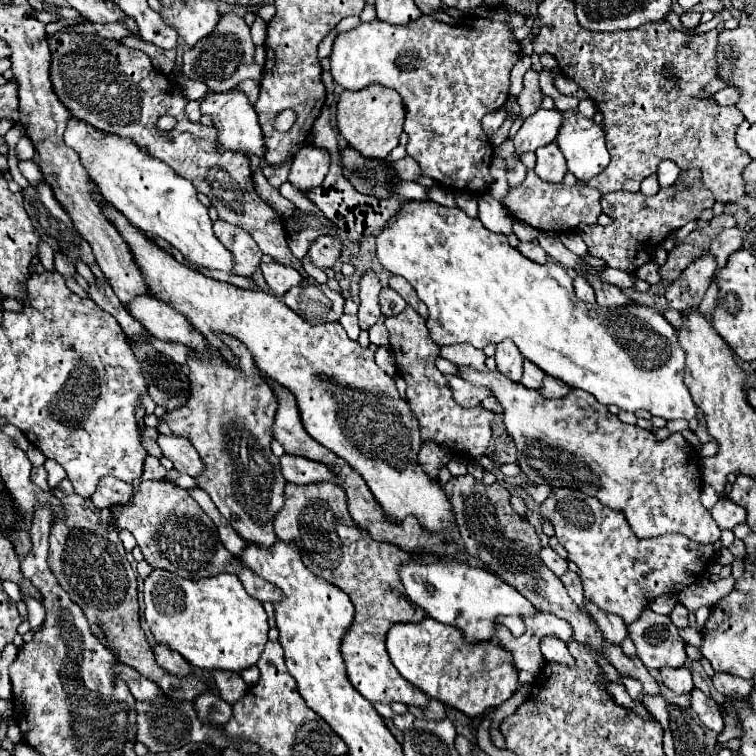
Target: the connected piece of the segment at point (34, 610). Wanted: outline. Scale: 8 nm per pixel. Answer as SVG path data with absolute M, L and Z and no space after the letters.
M21 591L21 599L25 601L25 605L29 609L29 615L27 615L29 625L41 625L45 619L45 609L43 609L41 601L37 601L35 597L31 597L29 593L23 593L23 591Z

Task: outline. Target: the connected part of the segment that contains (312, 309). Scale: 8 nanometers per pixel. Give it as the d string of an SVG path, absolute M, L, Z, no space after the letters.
M305 279L303 285L289 289L283 301L311 325L339 321L343 315L343 297L331 291L327 285L321 287L311 279Z

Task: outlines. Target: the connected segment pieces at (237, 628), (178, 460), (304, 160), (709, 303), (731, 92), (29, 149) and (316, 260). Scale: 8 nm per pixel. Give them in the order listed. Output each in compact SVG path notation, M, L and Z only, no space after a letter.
M153 569L145 577L145 621L155 641L181 653L201 669L243 671L257 663L267 643L267 613L263 603L249 597L239 577L217 575L213 583L189 583L187 579Z
M159 435L157 439L163 455L171 459L173 467L181 473L187 473L191 477L199 477L205 471L205 463L199 459L199 453L193 449L193 445L187 439L175 437L175 435Z
M303 145L291 163L289 171L289 183L299 187L301 191L307 191L311 187L319 187L329 171L329 151L315 147L315 145Z
M712 282L707 290L701 304L699 305L699 309L707 319L710 321L713 318L713 309L717 303L718 297L718 285L715 282Z
M727 87L727 89L721 89L717 91L715 95L715 101L721 103L721 105L735 105L739 101L739 89L737 87Z
M25 135L25 137L21 137L21 141L15 145L15 153L17 153L17 159L19 159L19 161L33 159L35 149L33 149L33 145L31 145L31 141L29 141L29 137L27 137L27 135Z
M319 235L307 251L307 259L323 271L333 269L339 257L341 257L341 243L333 235Z

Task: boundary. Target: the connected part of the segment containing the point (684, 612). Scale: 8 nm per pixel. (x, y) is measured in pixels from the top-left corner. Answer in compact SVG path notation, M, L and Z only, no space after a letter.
M677 603L675 609L671 611L671 621L677 625L677 627L687 627L687 615L689 615L689 609L683 605L683 603Z

